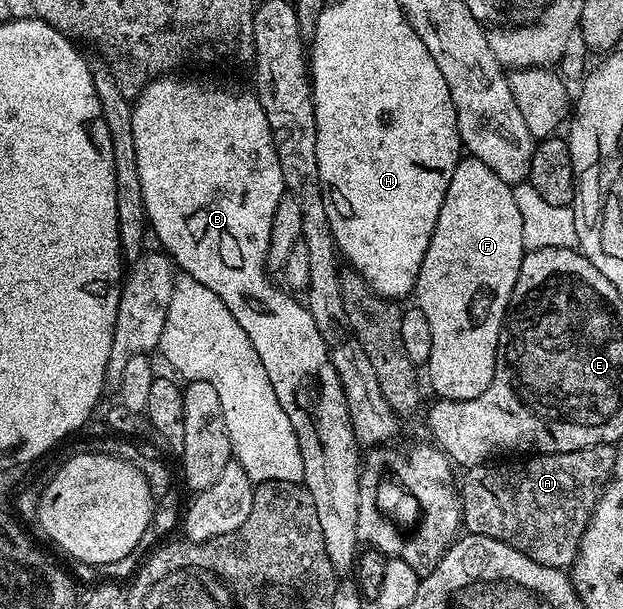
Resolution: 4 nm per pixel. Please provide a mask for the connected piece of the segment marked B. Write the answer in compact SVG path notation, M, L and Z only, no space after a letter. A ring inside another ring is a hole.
M159 75L147 83L139 92L132 105L132 138L135 144L136 165L139 168L140 191L143 192L143 207L146 209L146 220L152 233L158 236L163 250L170 261L181 272L192 275L208 291L216 291L220 299L232 311L236 323L244 327L244 335L256 347L256 355L260 355L260 363L264 363L264 371L268 371L268 383L272 383L272 391L276 391L276 399L280 399L280 407L284 407L284 415L288 415L288 423L292 423L292 431L296 431L296 439L300 443L300 455L304 459L304 475L301 484L305 485L308 495L312 495L312 503L316 503L316 519L320 519L320 535L324 535L324 551L328 551L328 559L332 563L335 574L342 575L355 568L360 556L360 446L354 438L352 423L348 415L348 403L344 399L344 391L340 387L340 379L336 375L336 367L330 362L330 352L326 350L320 331L316 331L316 323L307 311L305 304L297 296L291 295L285 288L277 284L270 285L266 278L268 266L266 256L272 235L272 219L276 215L276 207L282 194L287 192L284 175L280 175L280 159L276 155L274 133L270 130L268 115L264 115L264 107L260 103L257 92L253 88L241 89L238 85L221 85L218 81L197 81L194 77L174 77L175 75Z

